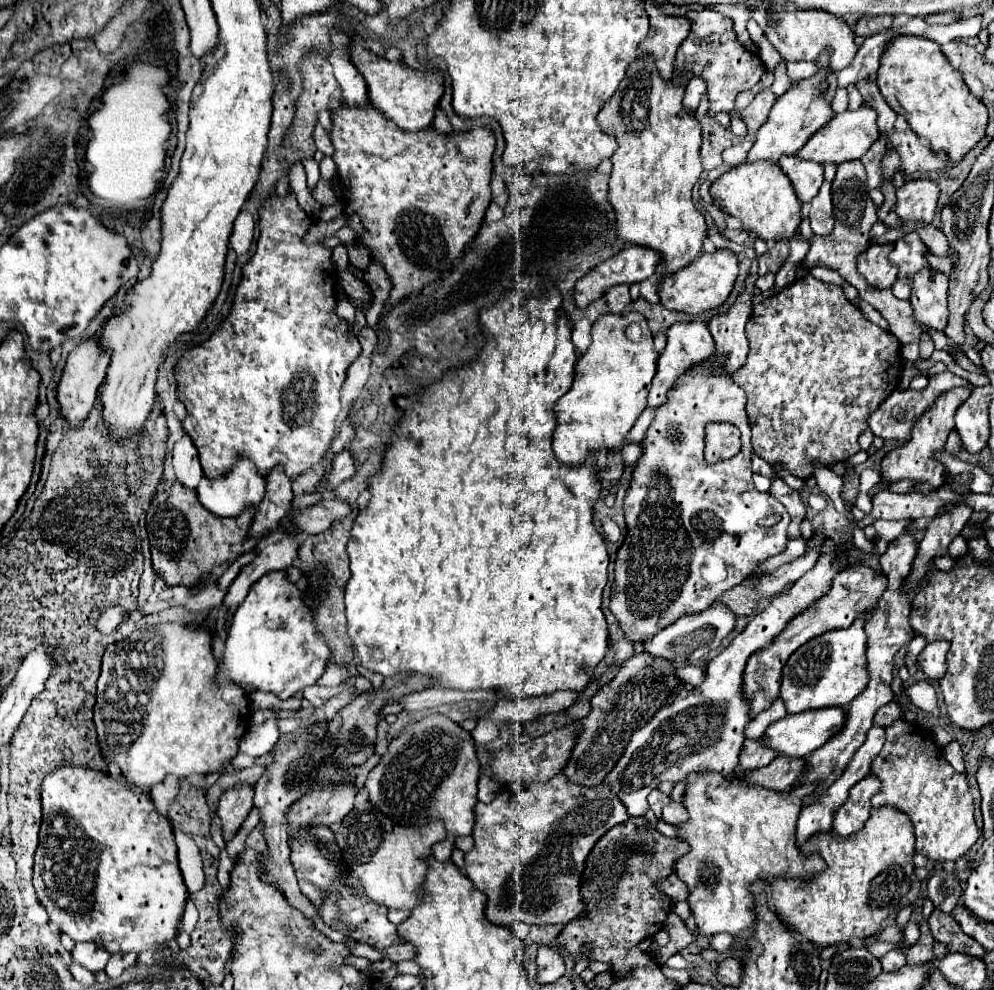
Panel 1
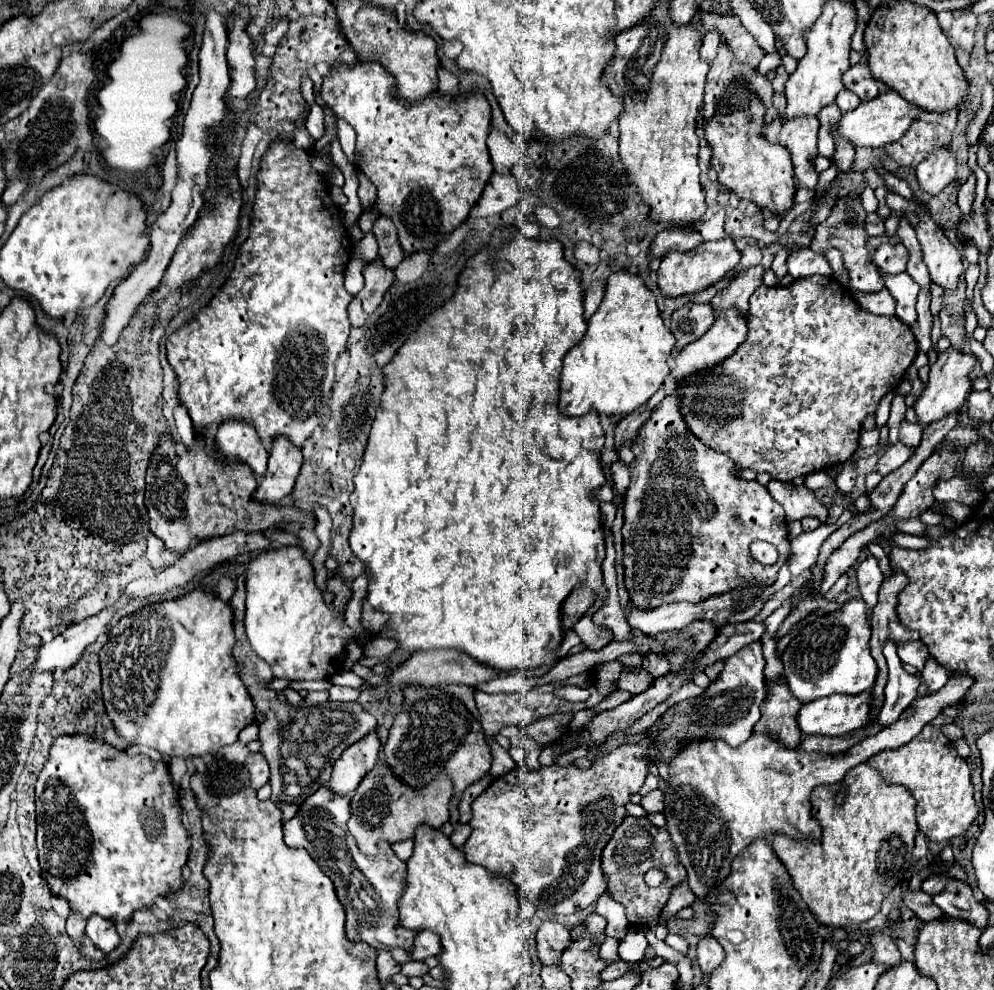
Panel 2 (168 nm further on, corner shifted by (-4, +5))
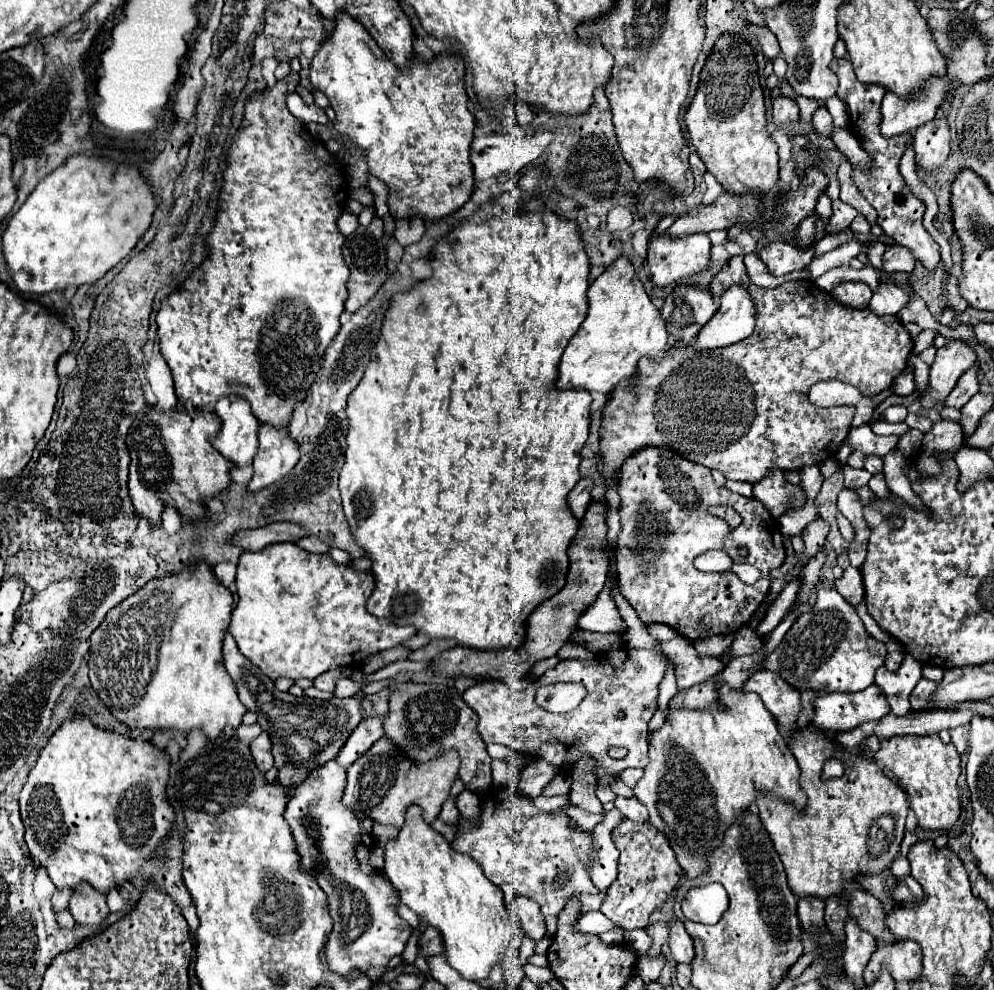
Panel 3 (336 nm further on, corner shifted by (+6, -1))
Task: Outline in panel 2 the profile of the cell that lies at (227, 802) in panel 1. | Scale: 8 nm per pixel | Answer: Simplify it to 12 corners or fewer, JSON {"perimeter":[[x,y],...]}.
{"perimeter":[[261,752],[249,754],[247,768],[255,790],[269,782],[269,764]]}

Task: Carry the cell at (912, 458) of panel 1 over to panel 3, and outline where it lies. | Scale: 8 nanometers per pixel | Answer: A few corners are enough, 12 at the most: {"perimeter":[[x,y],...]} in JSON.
{"perimeter":[[959,340],[939,348],[919,396],[923,410],[941,404],[975,352]]}

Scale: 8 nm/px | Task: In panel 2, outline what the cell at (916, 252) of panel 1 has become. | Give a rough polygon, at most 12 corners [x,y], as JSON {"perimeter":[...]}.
{"perimeter":[[878,270],[897,300],[895,316],[907,324],[917,318],[919,285],[909,275]]}

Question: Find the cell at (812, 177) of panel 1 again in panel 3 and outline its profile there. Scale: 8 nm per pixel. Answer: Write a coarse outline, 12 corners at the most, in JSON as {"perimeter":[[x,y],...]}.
{"perimeter":[[779,96],[773,102],[773,122],[789,126],[799,120],[795,100]]}

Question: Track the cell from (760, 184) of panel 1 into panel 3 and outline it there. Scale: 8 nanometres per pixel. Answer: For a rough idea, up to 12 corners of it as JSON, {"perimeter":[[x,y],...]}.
{"perimeter":[[721,36],[685,114],[737,196],[779,180],[753,50]]}

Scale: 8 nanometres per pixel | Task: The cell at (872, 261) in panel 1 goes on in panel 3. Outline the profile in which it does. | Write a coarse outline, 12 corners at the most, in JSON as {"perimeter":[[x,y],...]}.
{"perimeter":[[889,246],[887,272],[911,272],[915,258],[905,246]]}

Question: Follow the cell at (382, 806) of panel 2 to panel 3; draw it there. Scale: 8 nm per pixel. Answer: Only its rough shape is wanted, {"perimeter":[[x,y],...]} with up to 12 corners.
{"perimeter":[[381,738],[347,768],[343,804],[403,826],[431,824],[457,778],[455,750],[427,764]]}

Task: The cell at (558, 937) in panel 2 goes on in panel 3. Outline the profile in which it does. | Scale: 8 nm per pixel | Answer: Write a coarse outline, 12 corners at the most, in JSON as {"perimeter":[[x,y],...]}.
{"perimeter":[[517,896],[511,910],[533,942],[545,936],[545,918],[537,902]]}

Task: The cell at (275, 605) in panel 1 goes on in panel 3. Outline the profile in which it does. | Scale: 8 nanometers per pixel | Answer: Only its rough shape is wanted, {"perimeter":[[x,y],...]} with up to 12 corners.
{"perimeter":[[297,544],[243,552],[229,632],[271,680],[415,634],[371,574]]}

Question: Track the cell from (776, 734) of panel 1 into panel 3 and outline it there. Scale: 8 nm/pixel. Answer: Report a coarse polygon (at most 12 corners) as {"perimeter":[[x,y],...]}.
{"perimeter":[[881,690],[823,694],[811,728],[847,732],[889,714]]}

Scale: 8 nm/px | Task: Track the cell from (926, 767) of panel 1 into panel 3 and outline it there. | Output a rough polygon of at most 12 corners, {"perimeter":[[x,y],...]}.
{"perimeter":[[933,736],[881,740],[923,830],[951,828],[959,754]]}

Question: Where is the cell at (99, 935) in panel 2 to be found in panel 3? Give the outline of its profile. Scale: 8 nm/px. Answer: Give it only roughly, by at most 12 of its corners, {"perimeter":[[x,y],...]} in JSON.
{"perimeter":[[85,884],[73,892],[69,912],[79,926],[109,916],[105,896]]}

